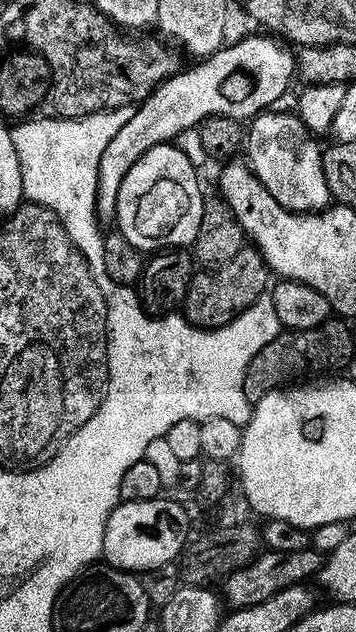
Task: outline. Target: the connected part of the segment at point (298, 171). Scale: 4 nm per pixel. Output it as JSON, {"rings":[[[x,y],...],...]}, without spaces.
{"rings":[[[267,112],[258,115],[249,123],[246,141],[244,143],[244,154],[247,154],[248,165],[254,175],[272,192],[272,196],[284,209],[292,214],[316,214],[331,205],[332,195],[330,185],[324,172],[322,156],[323,147],[318,147],[319,139],[309,130],[301,118],[290,114],[274,114],[278,112]]]}

